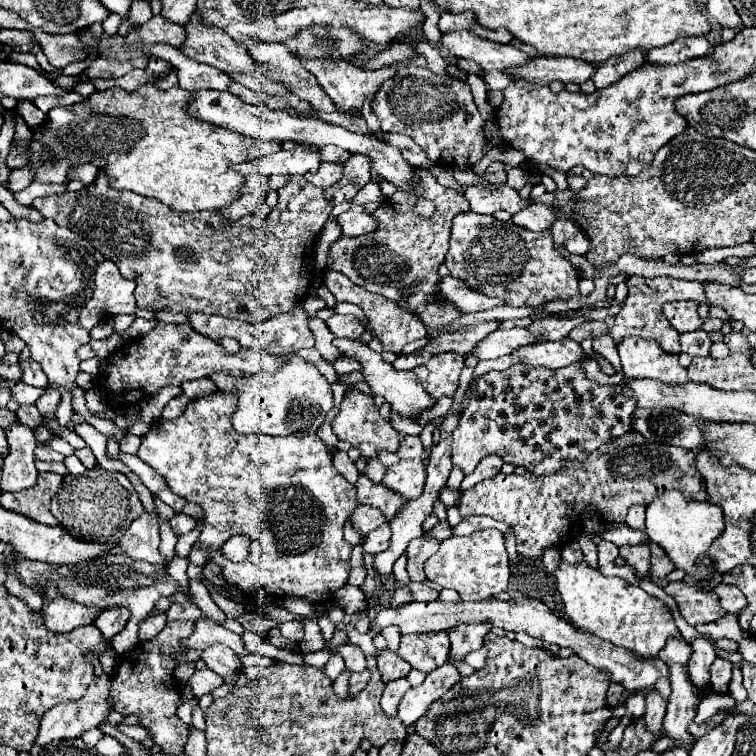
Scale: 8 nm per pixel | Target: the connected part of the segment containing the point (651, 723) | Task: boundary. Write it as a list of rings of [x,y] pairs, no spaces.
[[[651,689],[645,697],[647,705],[645,705],[645,715],[643,715],[643,721],[647,725],[647,731],[657,735],[661,731],[661,723],[663,723],[663,711],[667,707],[667,701],[659,695],[659,691]]]

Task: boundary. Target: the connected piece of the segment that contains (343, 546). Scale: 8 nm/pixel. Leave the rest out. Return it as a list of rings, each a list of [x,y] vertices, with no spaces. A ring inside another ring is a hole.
[[[223,391],[195,399],[177,419],[161,419],[151,427],[151,431],[143,435],[137,457],[163,475],[175,495],[183,495],[187,501],[203,507],[205,521],[195,545],[211,551],[211,561],[223,569],[223,579],[229,585],[245,593],[263,591],[275,597],[295,595],[313,603],[333,601],[335,591],[347,583],[353,547],[343,539],[343,525],[357,507],[355,487],[333,467],[327,447],[317,435],[239,435],[231,425],[233,411],[235,395],[225,395]],[[233,535],[247,535],[251,539],[249,557],[243,563],[233,563],[221,553],[221,545]]]

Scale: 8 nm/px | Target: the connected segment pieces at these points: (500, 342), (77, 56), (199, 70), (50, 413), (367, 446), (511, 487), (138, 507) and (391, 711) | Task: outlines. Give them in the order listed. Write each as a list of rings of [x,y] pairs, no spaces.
[[[509,329],[509,331],[493,331],[483,341],[479,341],[467,355],[475,355],[481,359],[497,359],[501,355],[509,355],[515,347],[535,343],[535,337],[527,329]]]
[[[35,29],[33,33],[35,33],[35,39],[43,45],[43,51],[53,67],[63,69],[69,63],[85,59],[77,35],[49,35],[49,33],[43,33],[41,29]]]
[[[185,57],[179,63],[179,87],[185,91],[197,91],[197,89],[217,89],[217,91],[229,91],[233,79],[213,67],[201,65],[197,61],[191,61]]]
[[[47,387],[45,393],[35,401],[35,407],[39,409],[39,413],[41,413],[43,417],[47,417],[47,419],[57,419],[57,417],[55,417],[55,411],[57,411],[57,405],[59,405],[59,403],[61,403],[61,393],[55,391],[55,389],[51,389],[51,387]]]
[[[359,389],[347,390],[340,404],[339,415],[333,419],[331,427],[333,427],[333,433],[341,441],[349,441],[353,447],[357,447],[361,451],[361,457],[367,463],[363,473],[373,483],[381,483],[387,467],[379,461],[379,451],[397,451],[399,449],[399,441],[397,441],[397,431],[393,429],[393,425],[385,417],[381,417],[379,409],[373,403],[373,397],[363,395]]]
[[[627,431],[625,435],[611,439],[607,445],[603,443],[603,447],[593,451],[591,457],[587,457],[585,461],[573,461],[567,467],[563,467],[561,471],[555,471],[549,475],[533,475],[533,473],[503,475],[503,473],[497,473],[495,477],[485,479],[485,481],[477,483],[475,487],[463,491],[457,507],[461,511],[461,517],[489,515],[497,521],[511,525],[515,531],[517,553],[521,557],[541,561],[545,549],[549,549],[549,547],[561,549],[565,543],[573,541],[583,531],[581,521],[585,517],[587,507],[595,507],[595,513],[603,523],[625,523],[627,511],[635,503],[647,505],[659,493],[667,491],[667,489],[679,489],[685,495],[685,499],[695,501],[695,499],[703,497],[703,489],[705,489],[703,485],[705,483],[695,467],[695,453],[691,449],[663,445],[663,443],[651,443],[647,437],[643,437],[635,431]]]
[[[95,467],[87,469],[83,475],[67,475],[59,491],[51,499],[51,511],[57,517],[59,525],[73,537],[87,543],[115,545],[123,537],[123,531],[127,531],[131,521],[143,513],[143,505],[125,475]]]
[[[401,677],[397,681],[391,681],[385,685],[385,691],[383,691],[383,697],[381,697],[381,707],[383,711],[389,715],[389,717],[395,717],[397,715],[397,705],[401,701],[401,695],[411,687],[411,683]]]

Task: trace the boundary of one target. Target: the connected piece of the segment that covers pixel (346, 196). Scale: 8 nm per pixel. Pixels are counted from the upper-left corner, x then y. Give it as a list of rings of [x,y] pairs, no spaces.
[[[351,155],[347,163],[343,163],[343,175],[341,179],[325,189],[325,199],[335,207],[339,203],[351,201],[361,187],[365,187],[371,181],[371,165],[365,155]]]

